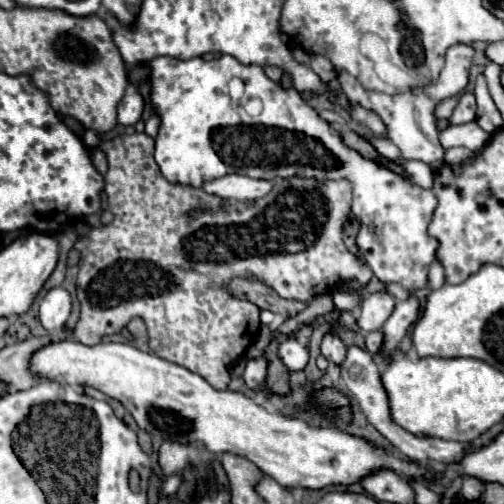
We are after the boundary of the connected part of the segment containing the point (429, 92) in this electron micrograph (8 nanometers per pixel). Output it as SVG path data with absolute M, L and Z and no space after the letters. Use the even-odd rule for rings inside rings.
M470 45L450 47L446 53L444 69L440 71L436 81L428 83L424 89L412 89L412 91L406 91L400 95L386 95L386 93L378 93L378 91L368 91L360 85L360 81L356 77L348 75L346 71L338 73L338 83L352 105L360 105L364 109L370 109L384 121L386 137L400 149L402 157L416 159L416 161L430 165L430 163L440 161L444 157L444 149L438 141L438 127L436 127L434 109L440 101L458 95L466 87L468 71L472 65L472 55L474 55L474 49Z

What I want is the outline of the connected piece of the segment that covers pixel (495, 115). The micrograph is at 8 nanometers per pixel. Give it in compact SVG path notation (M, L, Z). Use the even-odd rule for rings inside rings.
M478 75L474 95L476 95L476 103L478 103L476 123L478 123L484 131L488 131L488 133L492 133L492 131L496 131L498 127L502 127L502 117L500 117L498 107L494 105L494 101L492 101L492 97L490 97L490 93L488 93L484 75Z

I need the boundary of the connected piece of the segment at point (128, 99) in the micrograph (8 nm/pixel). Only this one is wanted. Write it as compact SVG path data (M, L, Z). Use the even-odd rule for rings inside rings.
M128 93L124 95L124 99L118 105L118 123L122 125L136 125L136 121L140 119L144 109L144 101L138 93Z

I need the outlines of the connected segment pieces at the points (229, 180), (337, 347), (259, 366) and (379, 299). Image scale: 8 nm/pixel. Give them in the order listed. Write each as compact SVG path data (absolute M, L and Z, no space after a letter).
M224 175L212 181L204 181L202 189L228 201L254 201L258 197L264 197L272 189L272 183L246 175Z
M326 333L322 339L322 355L334 365L342 365L344 357L346 357L346 345L342 343L340 337Z
M256 357L256 359L248 359L246 361L246 369L244 369L244 381L248 387L258 389L260 383L266 379L266 357Z
M386 291L366 295L362 305L360 305L360 315L356 319L356 325L364 333L380 331L382 325L386 323L386 319L392 315L394 303L396 303L396 299L390 293L386 293Z

